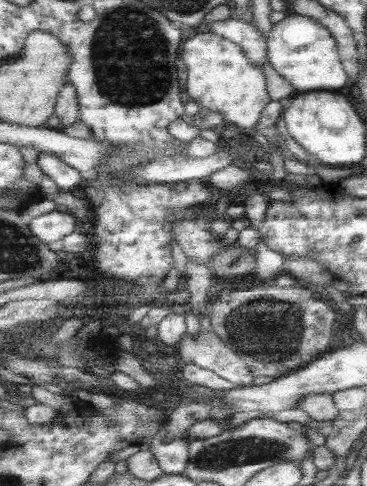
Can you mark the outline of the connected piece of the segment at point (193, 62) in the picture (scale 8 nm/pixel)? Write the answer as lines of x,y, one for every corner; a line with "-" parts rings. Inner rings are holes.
193,33
183,46
183,59
188,66
189,98
199,103
202,109
218,111
224,121
239,130
244,129
244,134
252,132
261,111
271,99
266,90
264,70
250,60
242,46
215,33

